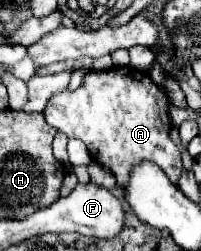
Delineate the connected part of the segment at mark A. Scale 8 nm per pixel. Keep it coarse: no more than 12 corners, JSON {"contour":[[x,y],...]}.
{"contour":[[135,67],[87,73],[47,101],[81,139],[125,185],[157,163],[177,183],[165,91]]}

